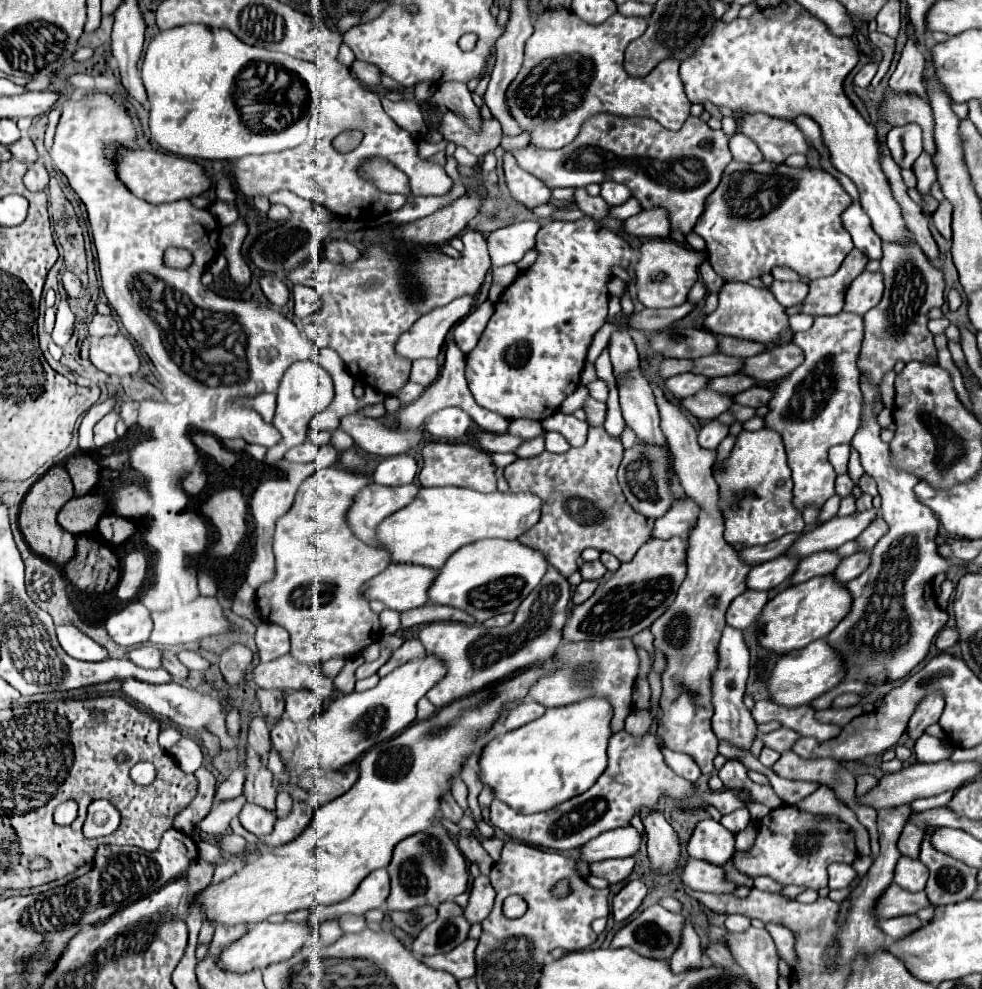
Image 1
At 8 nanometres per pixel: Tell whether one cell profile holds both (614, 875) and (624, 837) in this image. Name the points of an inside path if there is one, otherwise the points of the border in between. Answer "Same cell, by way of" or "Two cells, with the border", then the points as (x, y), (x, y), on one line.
Two cells, with the border (589, 863), (600, 862), (601, 860), (608, 859), (621, 859), (633, 857)

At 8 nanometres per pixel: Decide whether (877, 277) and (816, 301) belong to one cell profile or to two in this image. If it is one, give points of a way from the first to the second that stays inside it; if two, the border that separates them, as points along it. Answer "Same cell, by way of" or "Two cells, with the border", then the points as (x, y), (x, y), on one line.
Two cells, with the border (844, 311), (846, 291), (849, 289), (851, 282), (865, 270)

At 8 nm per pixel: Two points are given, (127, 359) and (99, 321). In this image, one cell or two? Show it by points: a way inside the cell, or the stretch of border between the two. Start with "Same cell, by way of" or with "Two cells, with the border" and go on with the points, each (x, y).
Two cells, with the border (91, 339), (114, 336), (115, 334), (118, 334), (122, 331)

